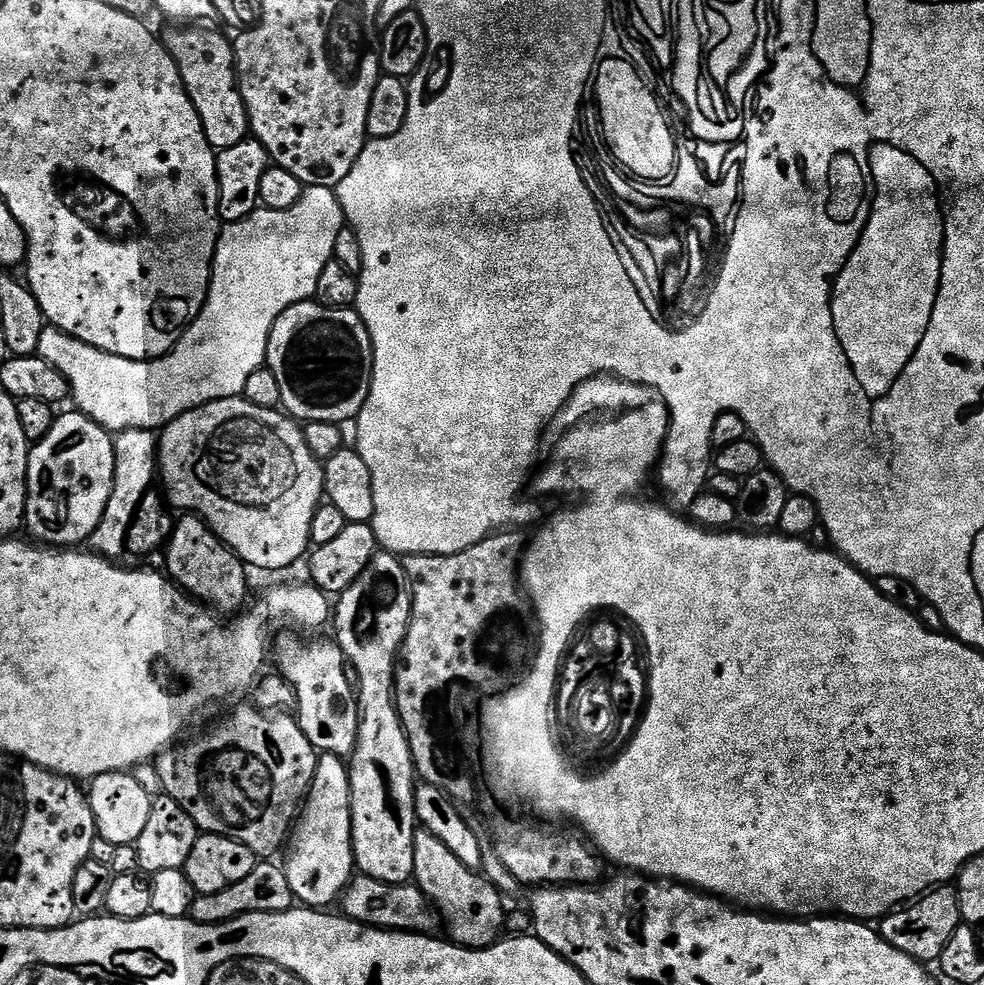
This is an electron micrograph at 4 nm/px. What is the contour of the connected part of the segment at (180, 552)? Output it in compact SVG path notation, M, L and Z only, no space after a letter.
M184 514L175 521L172 537L166 545L167 552L167 575L193 600L199 600L201 604L220 614L223 612L236 614L245 607L243 604L244 599L248 596L249 569L243 560L239 560L213 534L210 526L200 517Z

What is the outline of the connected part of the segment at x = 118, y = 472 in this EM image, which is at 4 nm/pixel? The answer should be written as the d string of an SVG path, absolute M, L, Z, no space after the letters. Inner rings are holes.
M127 428L125 432L115 433L114 446L114 486L110 490L110 502L106 502L106 510L102 514L102 522L94 530L94 534L86 544L98 556L107 560L119 561L126 552L126 530L130 530L130 522L134 522L134 510L138 510L138 502L153 487L152 479L158 476L158 436L151 428Z

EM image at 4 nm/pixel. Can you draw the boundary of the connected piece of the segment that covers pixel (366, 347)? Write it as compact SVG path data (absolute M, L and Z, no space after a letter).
M315 299L302 301L300 304L290 306L274 322L274 326L270 330L270 338L268 339L266 367L272 371L274 378L278 378L278 390L282 390L280 402L283 411L287 415L300 422L330 422L331 424L343 425L345 423L344 420L348 420L348 422L355 421L356 417L360 415L366 398L370 394L370 386L372 385L372 339L355 307L331 308L317 302Z

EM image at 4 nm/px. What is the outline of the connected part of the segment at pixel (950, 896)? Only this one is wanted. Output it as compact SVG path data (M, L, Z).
M937 886L924 893L915 902L909 903L907 906L901 906L888 913L879 921L878 931L886 942L890 942L890 946L894 946L898 950L902 950L902 954L906 954L910 958L921 962L939 961L942 950L946 950L946 942L950 942L950 938L954 934L956 928L961 927L962 917L960 915L960 898L955 891L951 892L951 887Z

